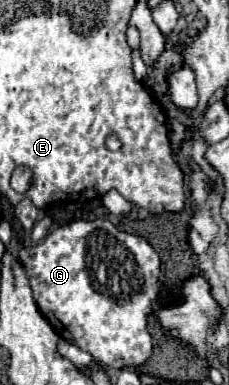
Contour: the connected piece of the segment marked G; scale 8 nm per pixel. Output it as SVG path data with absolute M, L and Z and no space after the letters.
M80 220L52 230L36 246L22 248L18 258L26 266L40 312L60 338L90 352L92 358L100 362L100 368L136 368L150 358L152 336L146 320L152 314L152 302L158 294L160 258L146 238L118 230L110 220Z

